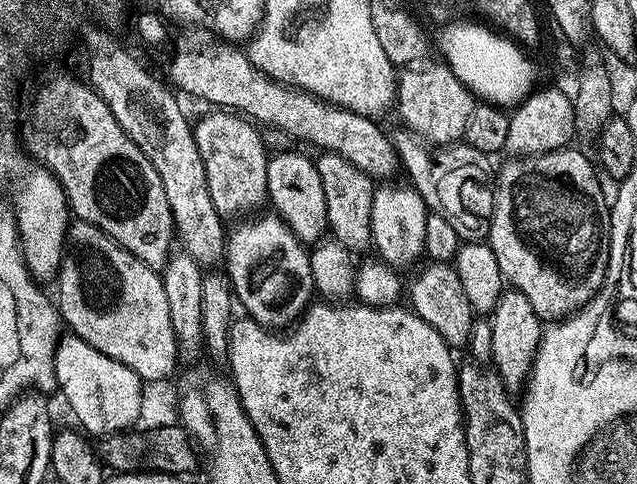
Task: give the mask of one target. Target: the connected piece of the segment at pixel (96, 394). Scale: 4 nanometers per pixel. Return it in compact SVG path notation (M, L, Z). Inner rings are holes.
M70 333L57 342L55 377L57 388L87 434L118 433L140 419L143 379L132 368L102 354L80 336Z

